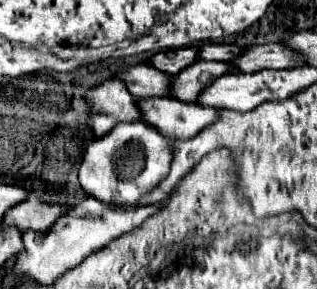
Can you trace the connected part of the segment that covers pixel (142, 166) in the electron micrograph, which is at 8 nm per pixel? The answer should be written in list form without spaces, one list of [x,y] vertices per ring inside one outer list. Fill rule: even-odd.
[[[143,120],[117,124],[113,132],[107,132],[107,136],[101,136],[87,144],[79,168],[79,182],[85,194],[91,194],[99,200],[127,206],[137,204],[169,174],[173,148],[175,140],[163,136],[157,128],[143,124]]]

